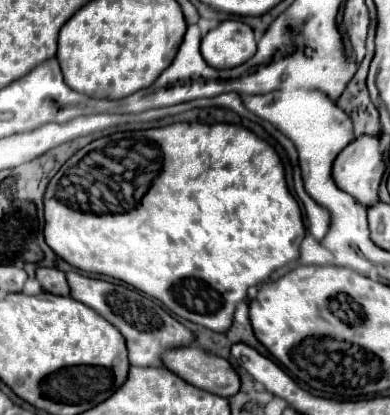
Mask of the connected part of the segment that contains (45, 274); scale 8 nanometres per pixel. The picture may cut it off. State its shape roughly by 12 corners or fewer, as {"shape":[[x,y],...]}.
{"shape":[[37,269],[37,279],[53,295],[69,295],[65,273]]}

